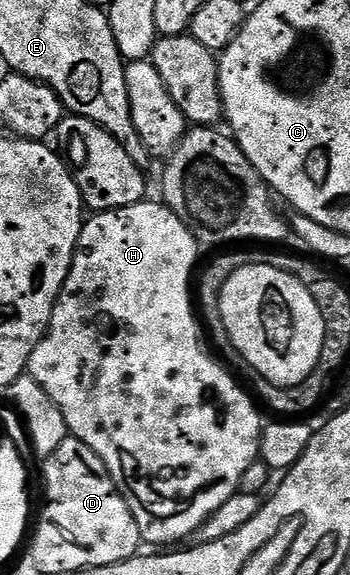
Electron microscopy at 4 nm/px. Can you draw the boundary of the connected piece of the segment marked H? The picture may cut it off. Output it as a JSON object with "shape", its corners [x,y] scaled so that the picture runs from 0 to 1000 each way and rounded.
{"shape":[[[406,351],[360,362],[331,362],[314,369],[283,369],[257,374],[234,388],[209,461],[151,534],[140,570],[111,602],[100,602],[89,616],[77,647],[100,657],[100,664],[111,664],[111,671],[123,671],[123,678],[134,678],[146,699],[169,706],[169,715],[180,718],[180,734],[191,734],[197,743],[200,760],[260,776],[260,783],[283,790],[397,915],[406,941],[417,948],[506,950],[514,948],[506,946],[514,939],[529,939],[537,932],[543,937],[580,915],[580,908],[591,908],[591,901],[603,901],[603,894],[614,894],[626,880],[637,880],[637,873],[649,873],[649,866],[660,866],[686,850],[706,810],[717,810],[740,798],[751,729],[746,730],[743,720],[734,718],[737,704],[726,690],[680,666],[669,649],[640,631],[617,624],[609,628],[574,600],[580,577],[557,548],[546,494],[540,501],[540,485],[549,483],[551,464],[563,459],[563,431],[569,433],[569,421],[551,410],[551,398],[534,395],[486,362],[471,360],[469,353],[426,353]]]}

